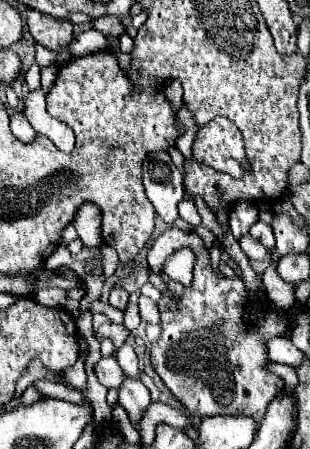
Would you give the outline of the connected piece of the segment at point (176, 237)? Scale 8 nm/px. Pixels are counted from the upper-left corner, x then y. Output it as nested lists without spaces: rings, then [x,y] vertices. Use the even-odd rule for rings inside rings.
[[[171,227],[155,239],[147,259],[149,269],[161,275],[167,285],[167,291],[157,301],[161,335],[151,345],[153,369],[191,415],[251,415],[261,423],[267,403],[285,387],[283,379],[269,371],[273,361],[265,353],[265,341],[287,335],[293,329],[291,313],[273,309],[269,301],[255,303],[239,275],[217,275],[211,267],[209,249],[193,231]],[[181,247],[191,247],[197,253],[195,277],[189,287],[171,281],[161,271],[165,259]]]

